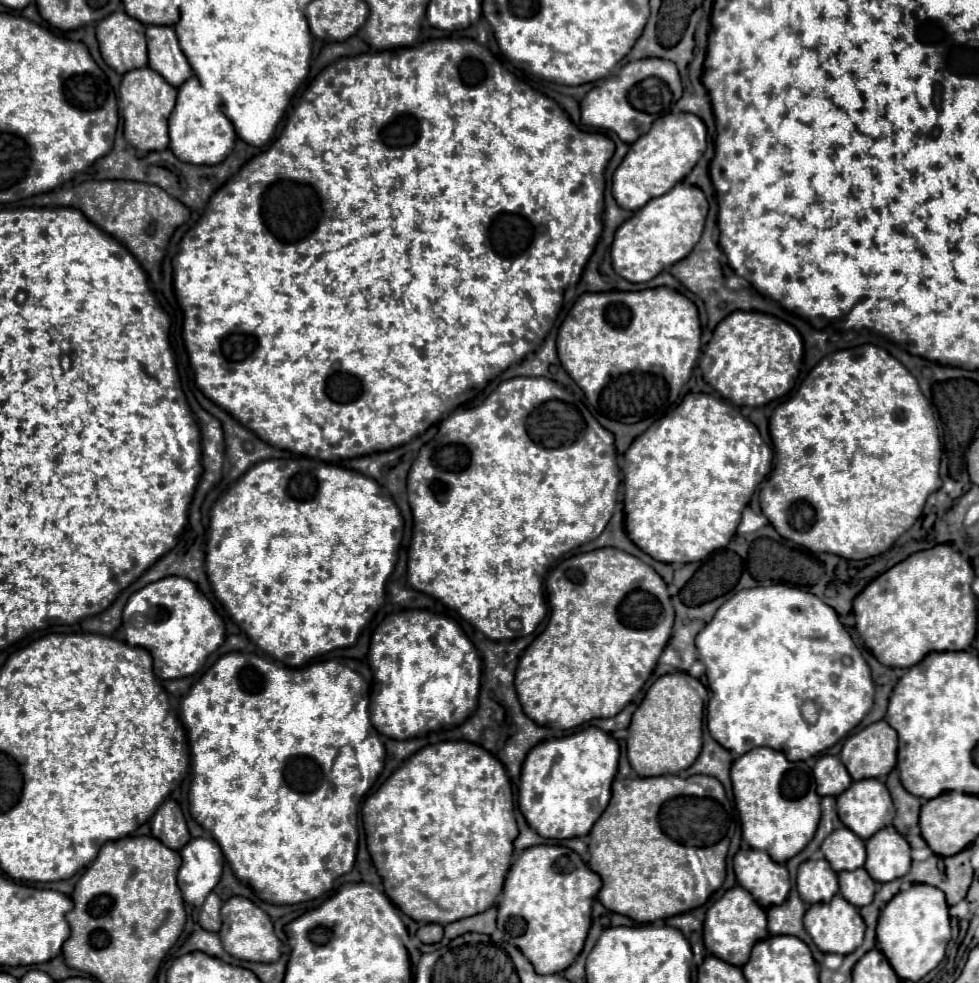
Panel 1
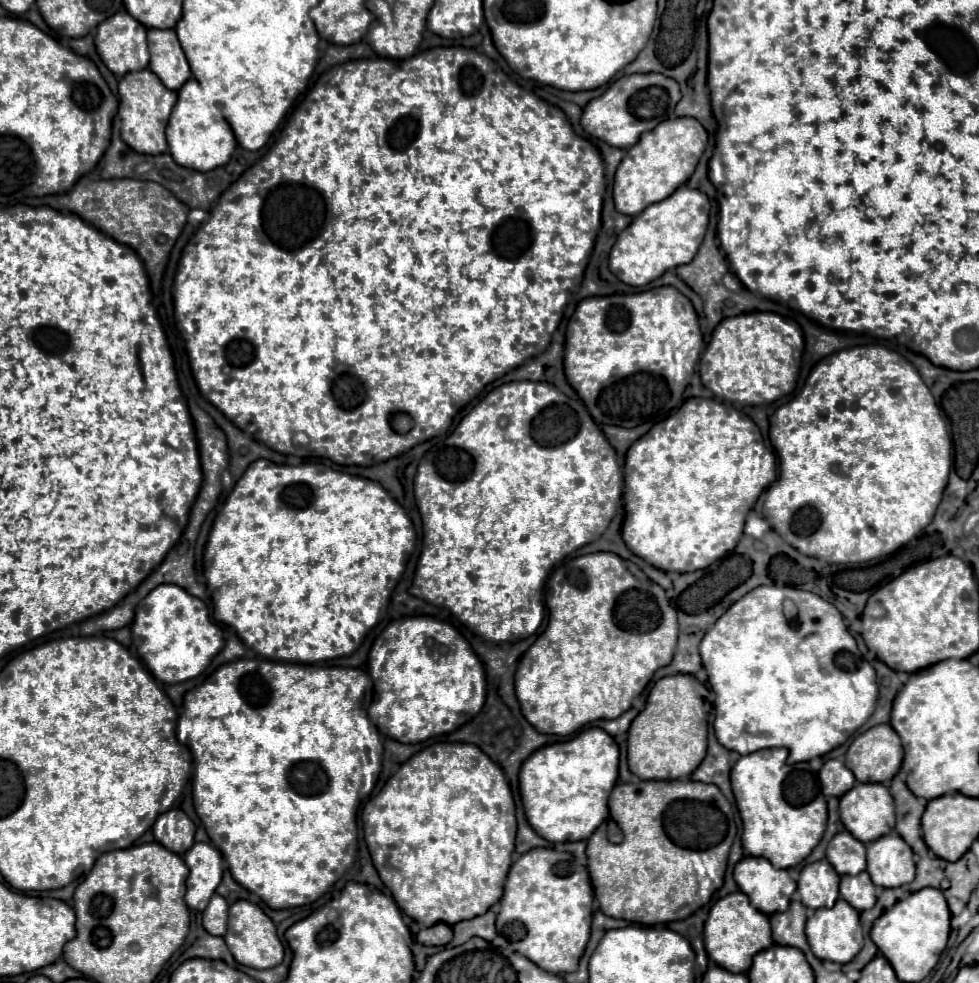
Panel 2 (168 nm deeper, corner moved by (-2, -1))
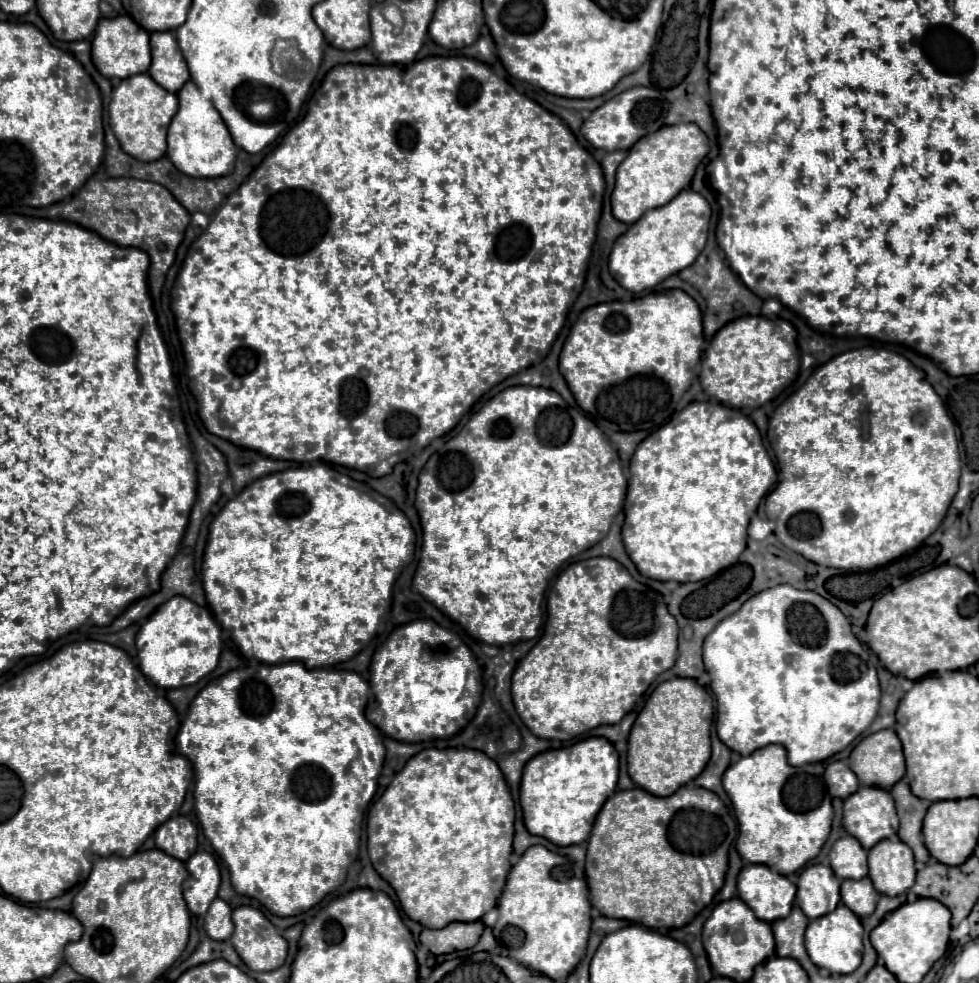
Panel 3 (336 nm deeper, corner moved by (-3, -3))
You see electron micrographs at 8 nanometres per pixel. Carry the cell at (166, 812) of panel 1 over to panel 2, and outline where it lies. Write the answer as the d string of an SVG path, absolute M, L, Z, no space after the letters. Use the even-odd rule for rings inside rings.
M170 808L156 818L154 838L164 848L184 854L194 844L194 824L180 808Z

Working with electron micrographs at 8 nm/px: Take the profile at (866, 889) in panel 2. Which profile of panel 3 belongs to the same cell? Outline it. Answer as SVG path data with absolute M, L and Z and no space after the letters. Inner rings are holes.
M869 878L841 882L841 902L849 906L849 910L853 910L853 914L857 914L859 918L873 914L877 900L879 894L875 892Z

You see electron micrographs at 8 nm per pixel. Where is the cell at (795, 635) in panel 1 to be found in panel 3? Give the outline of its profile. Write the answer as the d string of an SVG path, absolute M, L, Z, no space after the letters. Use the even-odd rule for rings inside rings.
M779 584L775 588L763 590L761 594L755 594L753 598L749 598L749 602L745 602L745 606L741 606L741 610L737 610L737 614L731 614L729 618L721 620L715 626L715 630L709 634L709 638L705 638L703 662L705 662L705 670L711 676L709 687L717 698L717 724L715 724L717 734L719 734L721 742L725 742L731 750L735 750L743 756L749 756L751 752L755 752L767 744L781 744L789 754L791 766L803 766L809 762L823 762L827 758L831 758L833 754L845 750L855 738L859 738L871 726L871 722L875 720L877 710L879 710L881 688L879 688L877 672L875 672L875 668L871 668L863 660L863 646L855 638L855 634L851 632L849 618L835 604L831 604L827 598L823 598L815 592L809 592L809 590L797 590L789 584Z

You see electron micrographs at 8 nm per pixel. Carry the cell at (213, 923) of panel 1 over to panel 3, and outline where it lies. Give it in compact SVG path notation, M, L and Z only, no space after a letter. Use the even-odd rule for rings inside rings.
M215 898L213 900L213 906L209 906L209 910L207 910L205 932L213 940L227 940L231 936L231 932L233 932L231 908L221 898Z

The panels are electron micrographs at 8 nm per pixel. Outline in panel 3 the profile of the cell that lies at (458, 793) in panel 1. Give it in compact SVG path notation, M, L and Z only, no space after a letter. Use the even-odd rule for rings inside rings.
M425 748L403 766L403 770L387 786L383 796L371 806L371 810L367 814L369 856L373 862L373 868L395 890L403 912L411 920L423 924L425 928L445 928L451 922L475 922L497 904L497 898L503 892L503 886L505 886L505 880L507 880L507 874L511 868L509 856L513 852L513 848L511 848L513 846L513 820L515 820L513 798L509 794L509 788L499 766L487 754L483 754L479 750L471 750L471 748L447 748L447 750Z

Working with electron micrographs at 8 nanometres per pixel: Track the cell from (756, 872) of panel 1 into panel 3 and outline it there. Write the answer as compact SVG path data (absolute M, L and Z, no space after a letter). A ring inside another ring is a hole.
M747 864L739 872L737 892L763 922L785 918L795 900L795 884L763 864Z

